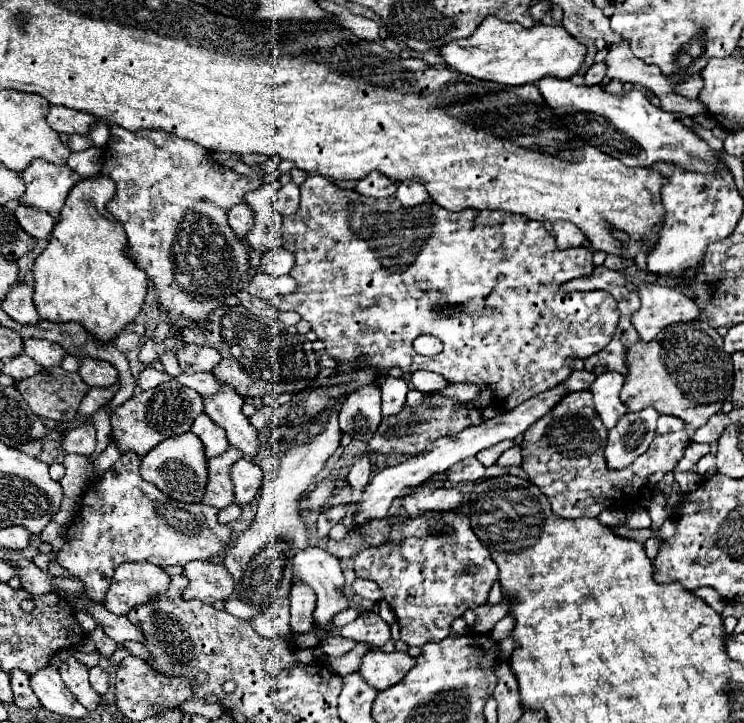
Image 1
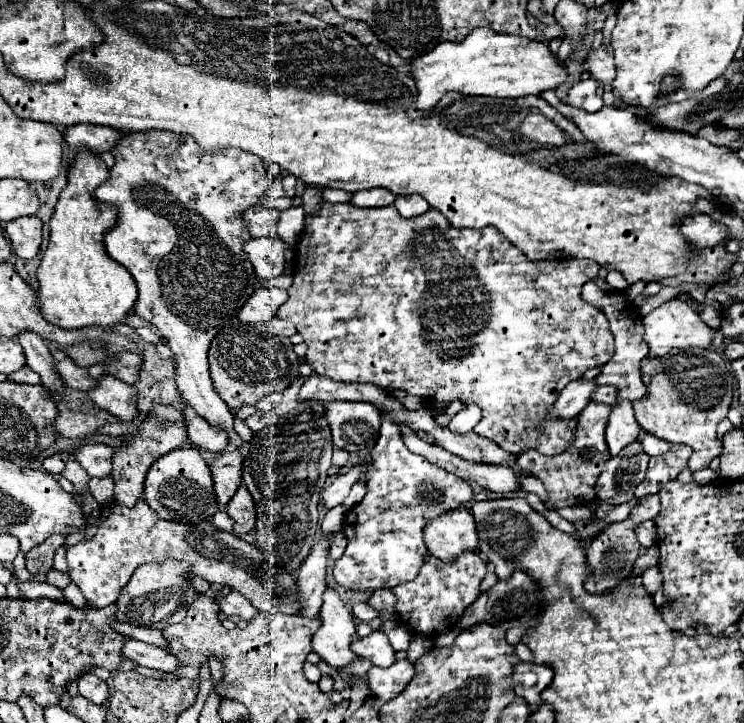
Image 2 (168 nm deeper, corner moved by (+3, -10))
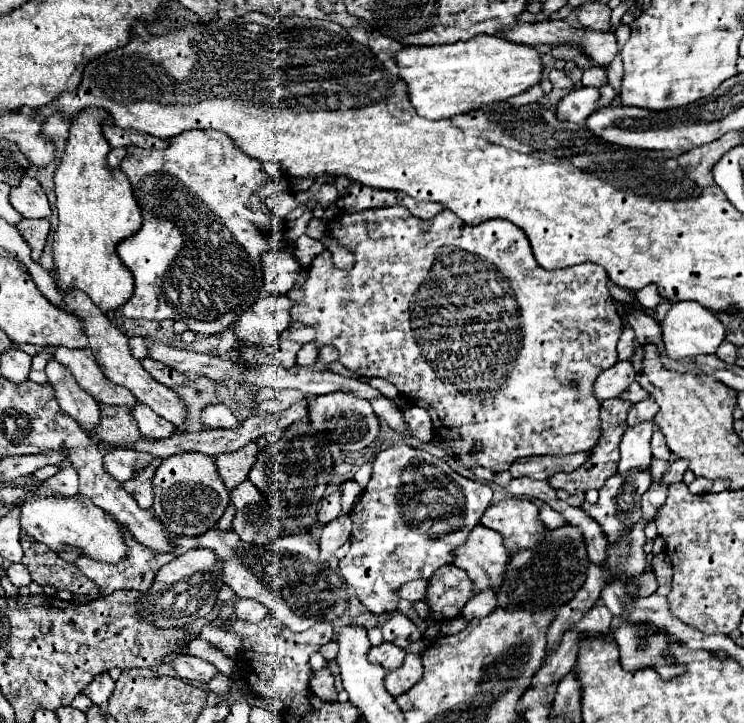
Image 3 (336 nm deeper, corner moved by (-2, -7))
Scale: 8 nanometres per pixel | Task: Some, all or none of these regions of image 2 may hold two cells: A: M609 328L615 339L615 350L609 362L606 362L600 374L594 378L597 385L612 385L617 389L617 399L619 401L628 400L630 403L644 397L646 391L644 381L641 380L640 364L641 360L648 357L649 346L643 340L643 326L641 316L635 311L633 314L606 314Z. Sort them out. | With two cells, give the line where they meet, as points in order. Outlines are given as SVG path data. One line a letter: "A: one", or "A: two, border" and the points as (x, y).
A: one

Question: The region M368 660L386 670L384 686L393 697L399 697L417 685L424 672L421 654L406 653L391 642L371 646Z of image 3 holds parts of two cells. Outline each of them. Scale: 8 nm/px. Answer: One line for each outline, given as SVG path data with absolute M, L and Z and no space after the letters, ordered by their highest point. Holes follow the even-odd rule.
M383 642L381 645L371 646L371 650L368 651L369 662L378 664L386 672L403 666L405 656L404 649L391 642Z
M406 653L403 666L386 672L385 689L393 697L399 697L419 683L423 672L421 654Z

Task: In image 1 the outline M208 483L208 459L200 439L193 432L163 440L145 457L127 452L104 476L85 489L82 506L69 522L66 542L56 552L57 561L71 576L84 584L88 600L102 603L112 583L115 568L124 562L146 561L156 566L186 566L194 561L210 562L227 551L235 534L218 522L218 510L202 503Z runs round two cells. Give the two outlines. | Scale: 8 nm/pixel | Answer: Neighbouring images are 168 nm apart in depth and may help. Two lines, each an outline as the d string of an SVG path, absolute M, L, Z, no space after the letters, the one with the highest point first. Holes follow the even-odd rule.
M191 431L163 440L142 458L140 475L143 480L153 484L169 498L190 504L202 503L208 483L208 459L205 448Z
M127 452L113 464L104 476L96 478L85 489L82 506L73 521L69 522L66 542L56 552L57 561L71 576L84 584L88 600L102 603L112 583L115 568L124 562L146 561L156 566L186 566L194 561L210 562L213 557L227 551L235 539L235 534L227 525L218 522L218 510L204 503L186 503L169 498L140 475L139 458L135 452Z

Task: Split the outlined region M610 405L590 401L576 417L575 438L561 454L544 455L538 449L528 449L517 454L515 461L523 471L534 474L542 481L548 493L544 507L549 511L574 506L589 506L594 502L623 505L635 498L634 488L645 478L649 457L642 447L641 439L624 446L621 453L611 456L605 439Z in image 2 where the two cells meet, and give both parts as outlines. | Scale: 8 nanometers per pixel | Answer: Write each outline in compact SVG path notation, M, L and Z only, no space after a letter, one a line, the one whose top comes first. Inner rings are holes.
M590 401L576 417L575 438L561 454L544 455L538 449L528 449L517 454L515 461L523 471L534 474L542 481L548 493L548 501L544 507L549 511L559 511L562 508L574 506L589 506L597 502L596 481L603 470L603 462L611 458L605 439L607 418L610 415L610 405Z
M641 439L624 446L621 453L603 462L603 470L596 481L599 502L623 505L635 498L634 488L645 478L649 457Z

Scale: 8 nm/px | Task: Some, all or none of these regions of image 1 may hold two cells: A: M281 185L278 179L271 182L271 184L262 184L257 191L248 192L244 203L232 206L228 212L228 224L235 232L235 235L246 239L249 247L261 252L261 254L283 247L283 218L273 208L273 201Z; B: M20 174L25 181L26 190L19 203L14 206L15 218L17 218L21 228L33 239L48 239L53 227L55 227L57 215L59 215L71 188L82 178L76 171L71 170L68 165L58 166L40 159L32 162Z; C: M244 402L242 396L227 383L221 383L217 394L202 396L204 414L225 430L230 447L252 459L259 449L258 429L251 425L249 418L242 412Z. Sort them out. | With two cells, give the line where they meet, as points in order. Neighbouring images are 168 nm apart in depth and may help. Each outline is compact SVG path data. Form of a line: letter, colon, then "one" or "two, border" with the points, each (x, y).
A: two, border (244, 203), (253, 214), (253, 224), (244, 237)
B: two, border (19, 202), (51, 212), (56, 216)
C: one

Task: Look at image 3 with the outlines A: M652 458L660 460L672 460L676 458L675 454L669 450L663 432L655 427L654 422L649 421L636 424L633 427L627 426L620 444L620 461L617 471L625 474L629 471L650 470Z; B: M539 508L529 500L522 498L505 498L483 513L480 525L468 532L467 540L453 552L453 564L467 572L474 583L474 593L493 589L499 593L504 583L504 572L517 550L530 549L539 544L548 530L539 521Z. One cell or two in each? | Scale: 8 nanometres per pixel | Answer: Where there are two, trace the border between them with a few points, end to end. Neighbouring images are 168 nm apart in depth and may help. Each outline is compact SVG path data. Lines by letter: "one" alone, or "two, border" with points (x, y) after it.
A: two, border (655, 427), (650, 441), (652, 457)
B: two, border (480, 525), (482, 524), (495, 530), (502, 537), (503, 546), (511, 554)

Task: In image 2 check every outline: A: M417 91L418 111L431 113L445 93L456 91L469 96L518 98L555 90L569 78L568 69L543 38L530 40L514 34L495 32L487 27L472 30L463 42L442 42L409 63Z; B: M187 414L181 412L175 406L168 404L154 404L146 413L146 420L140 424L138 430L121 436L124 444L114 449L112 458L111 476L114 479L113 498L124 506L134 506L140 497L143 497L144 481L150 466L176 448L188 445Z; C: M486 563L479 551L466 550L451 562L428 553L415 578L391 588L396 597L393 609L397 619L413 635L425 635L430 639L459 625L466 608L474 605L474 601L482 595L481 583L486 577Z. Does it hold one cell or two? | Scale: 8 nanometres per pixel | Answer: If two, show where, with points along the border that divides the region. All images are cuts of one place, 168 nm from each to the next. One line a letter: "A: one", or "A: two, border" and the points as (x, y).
A: one
B: one
C: one

